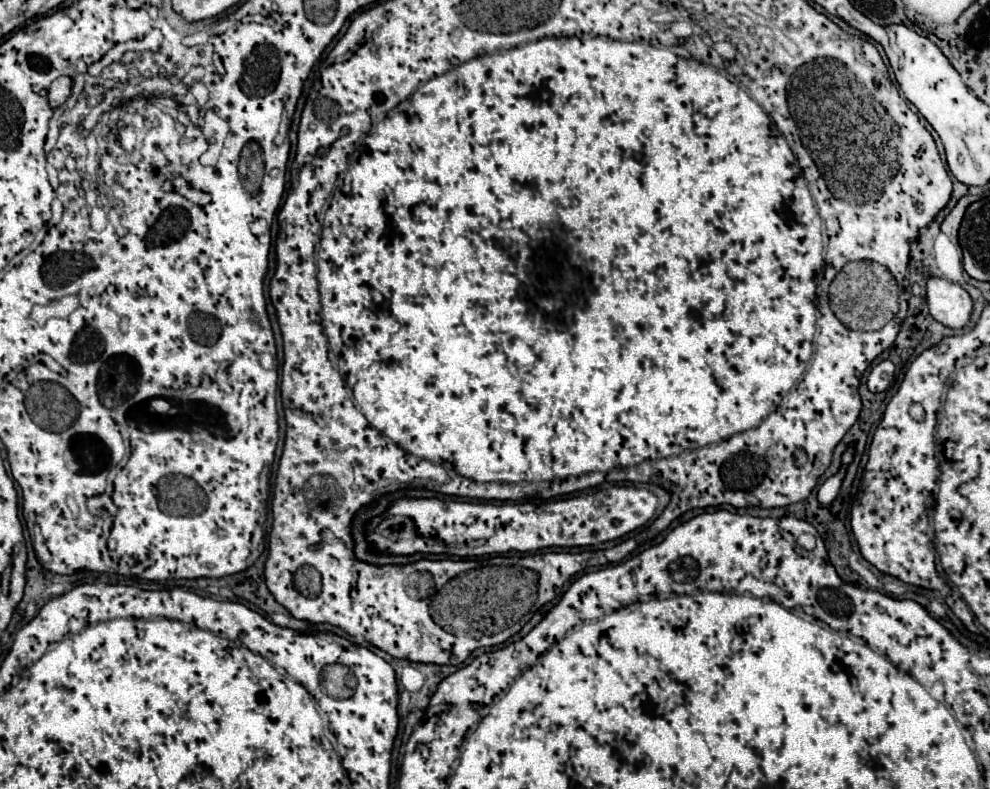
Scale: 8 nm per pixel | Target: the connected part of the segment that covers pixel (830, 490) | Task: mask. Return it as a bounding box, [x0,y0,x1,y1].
[818,472,846,504]

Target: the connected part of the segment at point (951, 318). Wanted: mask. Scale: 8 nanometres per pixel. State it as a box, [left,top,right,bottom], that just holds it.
[926,278,974,330]

